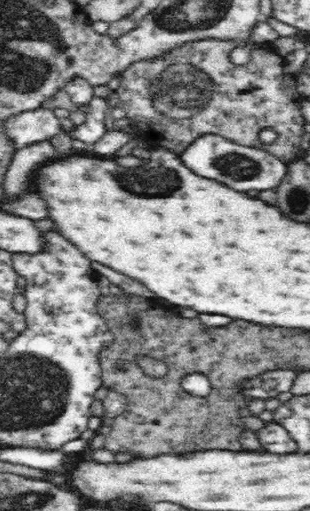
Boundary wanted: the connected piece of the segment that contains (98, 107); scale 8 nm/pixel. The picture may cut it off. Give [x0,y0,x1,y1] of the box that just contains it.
[67,97,107,145]

